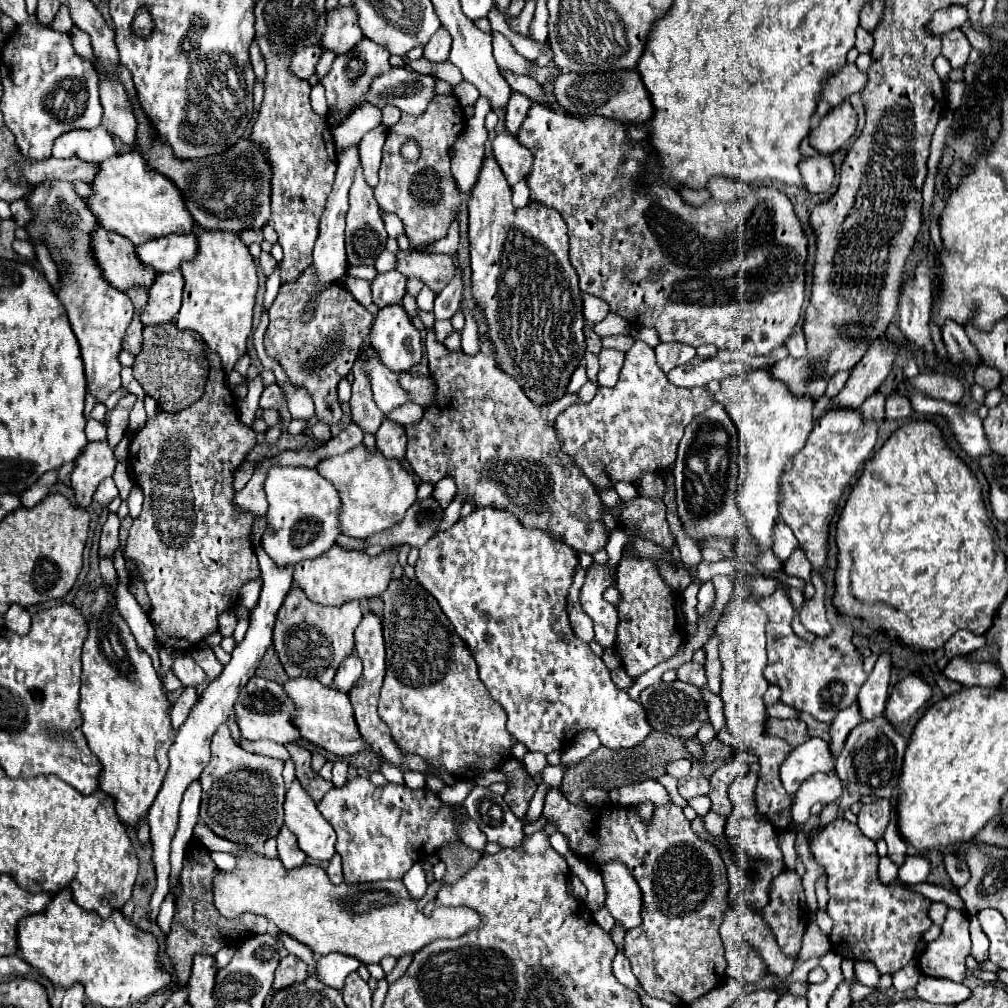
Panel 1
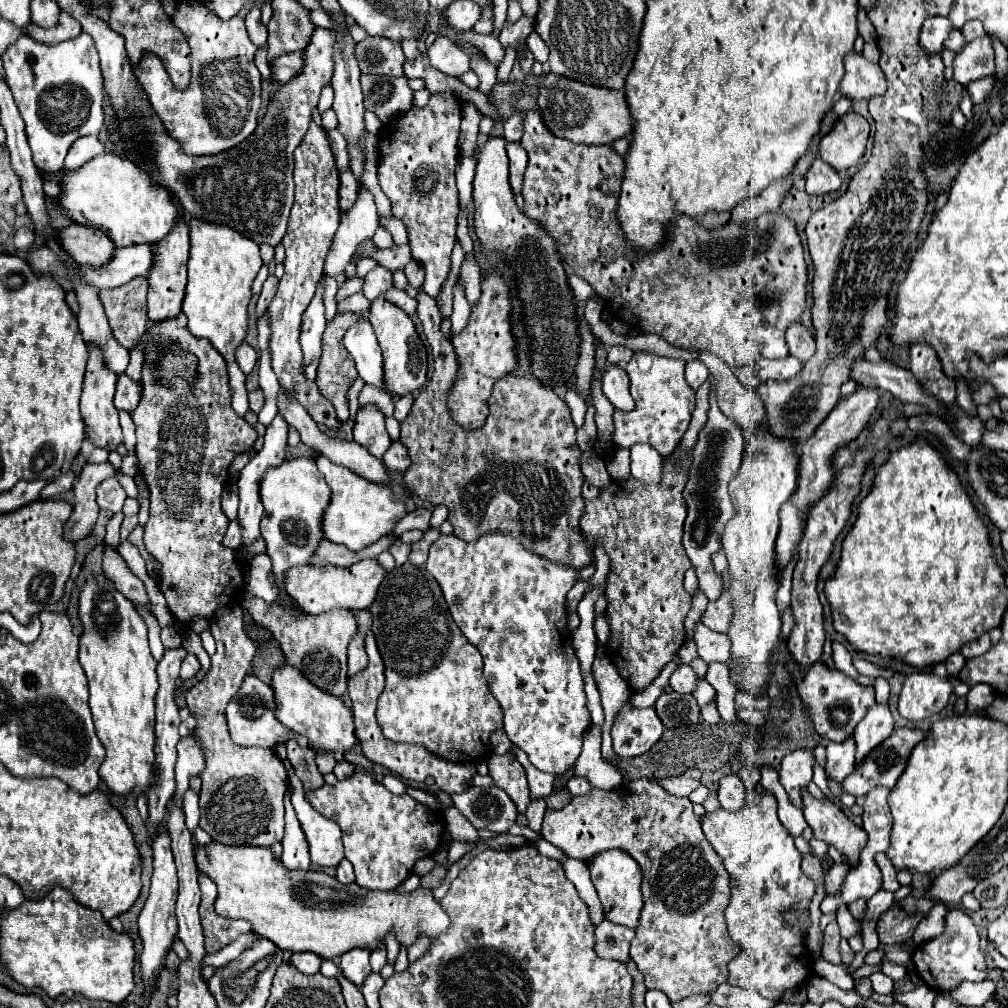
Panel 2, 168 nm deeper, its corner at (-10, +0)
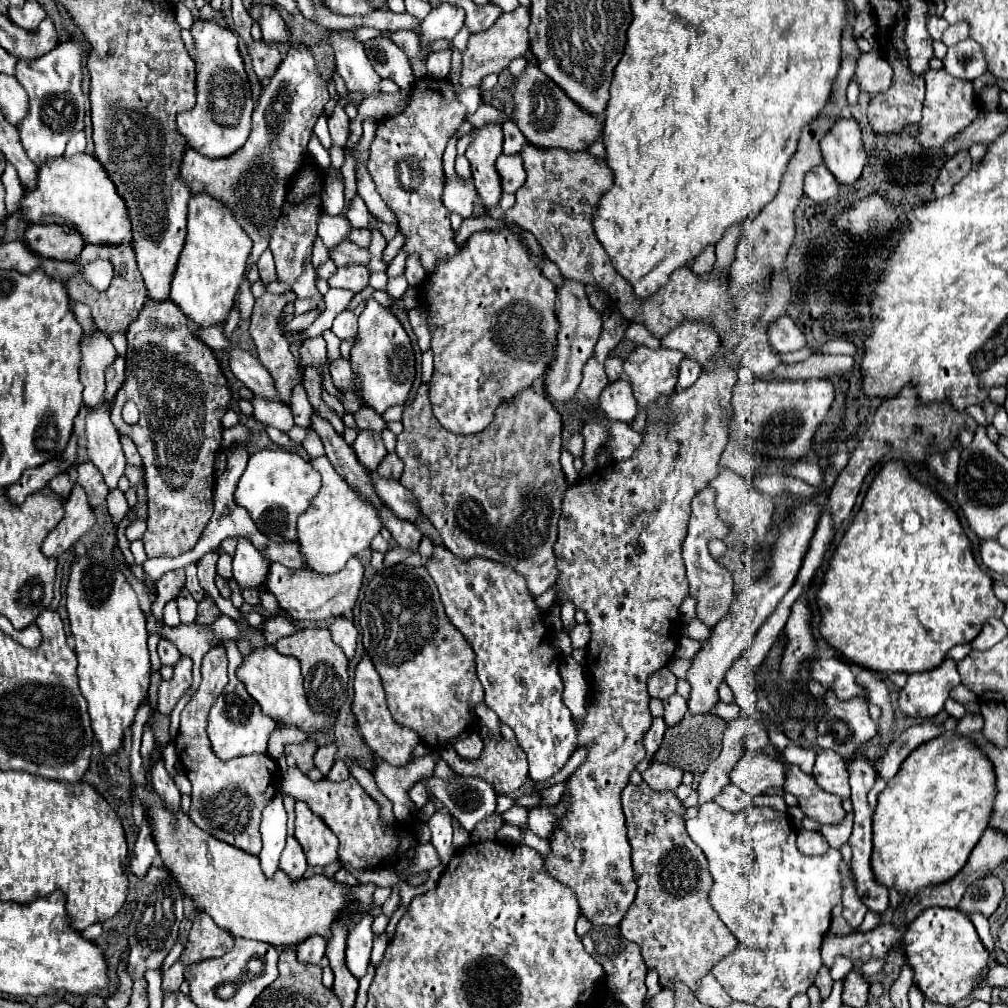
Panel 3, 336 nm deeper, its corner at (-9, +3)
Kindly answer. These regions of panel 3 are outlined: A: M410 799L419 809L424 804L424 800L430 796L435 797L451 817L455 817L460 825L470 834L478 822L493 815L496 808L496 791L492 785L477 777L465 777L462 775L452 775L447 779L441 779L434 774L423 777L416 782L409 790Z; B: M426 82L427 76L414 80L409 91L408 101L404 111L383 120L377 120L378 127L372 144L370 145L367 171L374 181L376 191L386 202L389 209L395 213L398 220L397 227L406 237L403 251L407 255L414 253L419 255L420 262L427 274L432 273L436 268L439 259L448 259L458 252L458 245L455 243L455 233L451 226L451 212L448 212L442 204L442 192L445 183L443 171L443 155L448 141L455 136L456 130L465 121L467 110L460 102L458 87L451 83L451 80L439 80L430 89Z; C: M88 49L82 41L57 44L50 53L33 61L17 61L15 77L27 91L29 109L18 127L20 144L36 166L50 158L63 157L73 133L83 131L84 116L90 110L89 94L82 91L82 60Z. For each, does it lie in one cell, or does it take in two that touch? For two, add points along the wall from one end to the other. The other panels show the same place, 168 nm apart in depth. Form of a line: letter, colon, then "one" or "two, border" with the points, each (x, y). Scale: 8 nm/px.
A: one
B: one
C: one

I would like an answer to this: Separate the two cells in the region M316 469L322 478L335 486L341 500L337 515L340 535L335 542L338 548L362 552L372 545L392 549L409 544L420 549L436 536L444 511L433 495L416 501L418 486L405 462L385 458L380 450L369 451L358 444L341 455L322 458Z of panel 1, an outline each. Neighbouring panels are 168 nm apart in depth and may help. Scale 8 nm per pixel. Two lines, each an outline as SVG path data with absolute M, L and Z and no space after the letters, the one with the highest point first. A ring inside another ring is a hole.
M358 444L357 447L341 455L322 458L317 463L316 469L322 478L335 486L339 494L341 500L339 515L337 515L339 533L348 538L363 541L382 530L393 528L394 525L399 524L405 512L416 502L418 486L414 473L407 468L407 464L396 459L385 458L380 450L369 451L363 444Z
M429 495L425 500L412 504L399 524L394 525L393 528L382 530L363 541L339 535L335 545L338 548L359 552L365 551L372 545L392 549L409 544L411 547L420 549L429 539L432 539L432 536L436 536L442 517L444 517L444 511L441 511L433 495Z

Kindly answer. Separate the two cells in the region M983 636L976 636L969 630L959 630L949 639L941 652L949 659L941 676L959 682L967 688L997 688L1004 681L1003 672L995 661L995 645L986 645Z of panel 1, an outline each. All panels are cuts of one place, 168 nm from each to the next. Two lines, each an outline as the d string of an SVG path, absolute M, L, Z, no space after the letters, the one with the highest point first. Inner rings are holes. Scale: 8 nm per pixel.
M961 629L951 636L951 639L941 649L941 652L951 661L955 656L966 656L966 654L980 650L983 644L985 644L983 636L976 636L969 632L969 630Z
M986 645L966 656L955 656L940 672L941 676L967 688L997 688L1004 681L1003 672L995 661L995 645Z

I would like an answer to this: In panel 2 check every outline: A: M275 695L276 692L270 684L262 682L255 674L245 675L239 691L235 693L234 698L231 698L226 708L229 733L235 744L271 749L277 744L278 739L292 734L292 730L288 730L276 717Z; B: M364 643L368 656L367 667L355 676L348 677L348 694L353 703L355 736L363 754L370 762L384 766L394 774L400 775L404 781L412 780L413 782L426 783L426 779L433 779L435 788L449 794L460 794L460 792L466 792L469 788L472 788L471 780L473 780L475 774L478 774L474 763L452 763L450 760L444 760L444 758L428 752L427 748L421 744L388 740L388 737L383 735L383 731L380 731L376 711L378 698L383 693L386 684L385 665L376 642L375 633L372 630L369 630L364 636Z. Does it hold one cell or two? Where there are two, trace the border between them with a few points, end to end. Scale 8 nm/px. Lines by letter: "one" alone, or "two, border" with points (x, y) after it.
A: one
B: one

